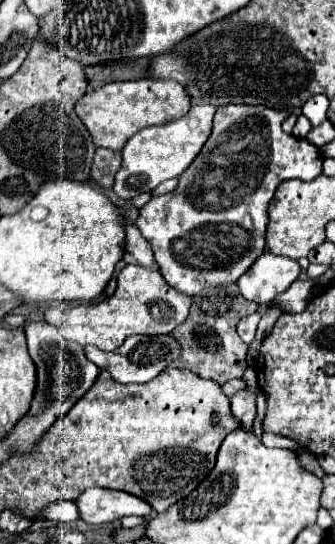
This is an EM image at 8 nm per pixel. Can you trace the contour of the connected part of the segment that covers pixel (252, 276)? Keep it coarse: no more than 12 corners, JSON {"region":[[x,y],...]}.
{"region":[[268,250],[238,280],[240,294],[270,304],[298,278],[292,258]]}

